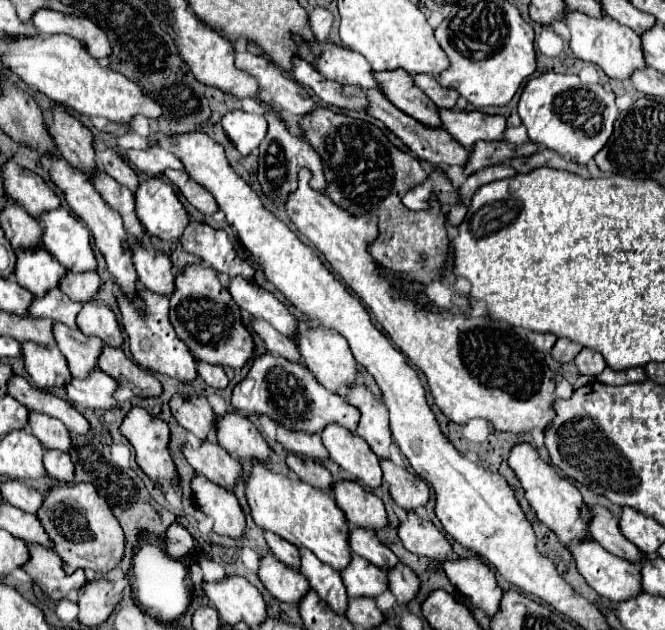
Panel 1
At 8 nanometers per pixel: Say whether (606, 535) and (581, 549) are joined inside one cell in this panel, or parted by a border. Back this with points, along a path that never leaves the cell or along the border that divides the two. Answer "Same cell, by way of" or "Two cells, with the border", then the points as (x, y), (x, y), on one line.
Two cells, with the border (588, 536), (596, 540), (602, 548), (611, 552), (614, 556), (619, 556), (628, 562), (639, 564)

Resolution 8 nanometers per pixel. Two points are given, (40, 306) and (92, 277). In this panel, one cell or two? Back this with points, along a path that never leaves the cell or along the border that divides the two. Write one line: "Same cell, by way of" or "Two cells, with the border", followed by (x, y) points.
Two cells, with the border (59, 287), (60, 290), (62, 290), (62, 292), (66, 294), (66, 296), (69, 296), (72, 300), (75, 300), (76, 302), (82, 303)

